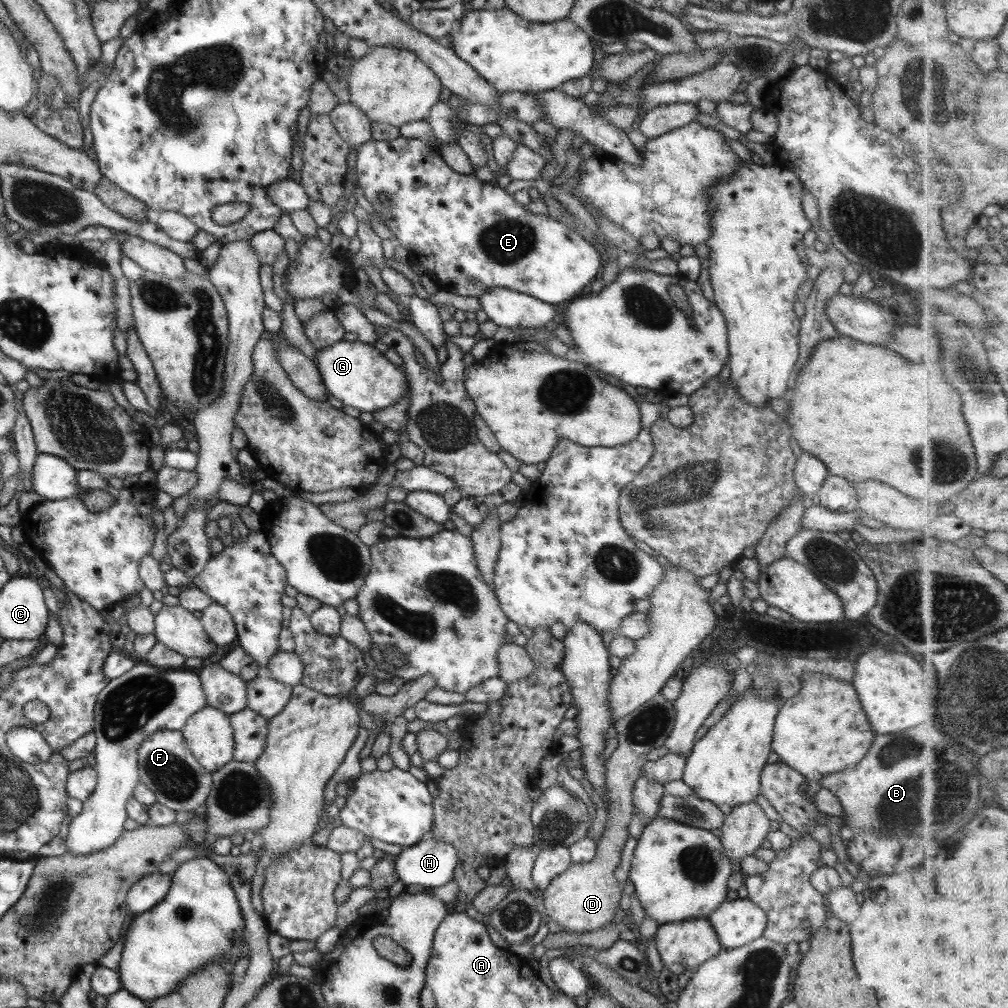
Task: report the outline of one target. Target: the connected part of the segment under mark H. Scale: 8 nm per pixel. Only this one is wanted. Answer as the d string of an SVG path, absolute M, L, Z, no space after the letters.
M426 837L413 846L401 849L394 861L394 872L404 886L419 884L425 889L437 888L437 886L443 886L451 880L456 863L457 852L451 844L445 844L445 842Z

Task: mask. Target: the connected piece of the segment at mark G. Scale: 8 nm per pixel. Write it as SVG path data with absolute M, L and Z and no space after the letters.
M341 339L327 348L317 349L313 364L329 394L343 405L353 406L360 412L371 413L391 406L409 388L405 373L385 359L380 346L363 344L357 340L349 342Z

